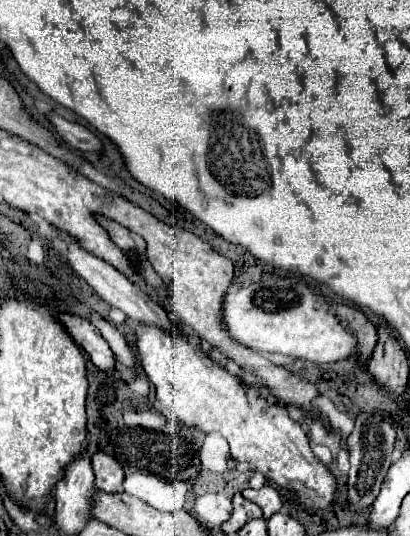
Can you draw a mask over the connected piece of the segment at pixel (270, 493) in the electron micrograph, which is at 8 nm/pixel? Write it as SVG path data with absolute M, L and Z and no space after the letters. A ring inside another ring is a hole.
M264 486L264 488L260 488L260 490L244 490L242 494L244 494L244 498L248 498L250 502L258 504L258 506L264 510L264 518L266 518L266 520L282 508L280 494L278 494L278 490L272 488L272 486Z

